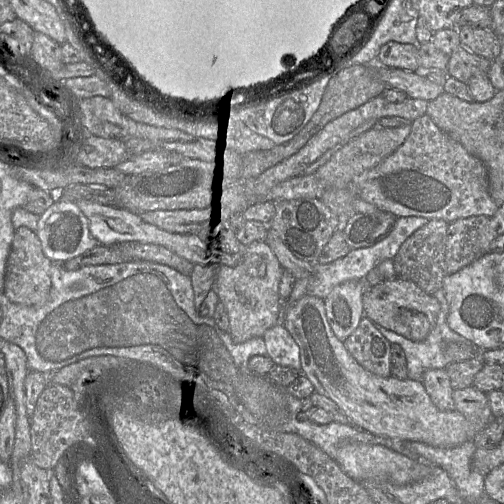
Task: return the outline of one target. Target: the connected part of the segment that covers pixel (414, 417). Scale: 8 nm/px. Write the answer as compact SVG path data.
M310 295L301 297L295 304L287 307L282 325L299 348L301 372L312 383L314 392L334 401L355 427L380 437L421 442L439 448L459 446L473 440L480 432L474 433L474 425L457 410L440 411L422 382L394 376L380 377L363 368L333 333L326 317L323 299Z

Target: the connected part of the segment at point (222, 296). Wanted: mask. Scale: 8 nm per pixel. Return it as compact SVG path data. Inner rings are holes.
M253 242L241 249L241 261L234 267L216 269L216 297L229 319L229 335L236 344L262 337L266 330L278 324L280 310L279 284L284 269L265 242Z

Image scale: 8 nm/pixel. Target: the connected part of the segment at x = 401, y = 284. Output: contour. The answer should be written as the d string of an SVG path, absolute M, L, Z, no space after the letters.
M395 277L370 286L363 293L363 308L365 316L372 322L411 341L421 342L435 327L440 304L433 295L426 293L415 283Z

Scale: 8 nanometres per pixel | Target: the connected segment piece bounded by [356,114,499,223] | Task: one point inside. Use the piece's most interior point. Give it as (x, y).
(431, 175)

